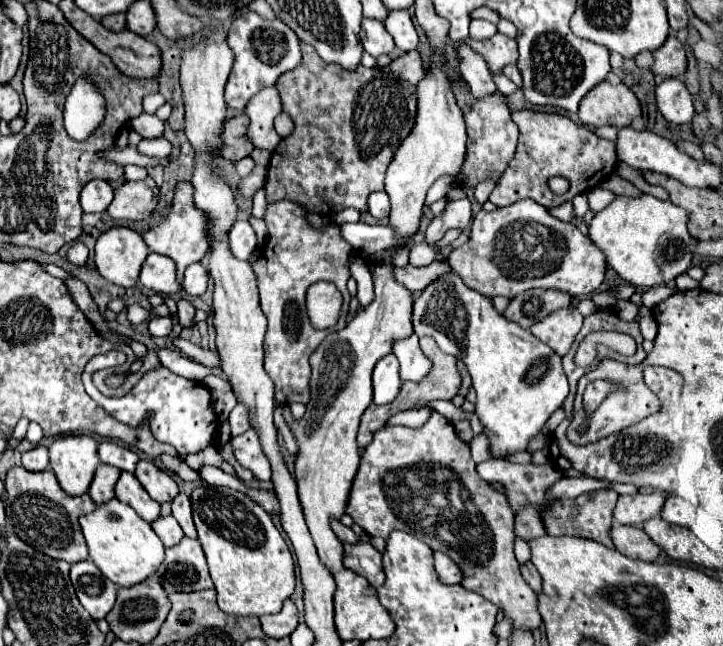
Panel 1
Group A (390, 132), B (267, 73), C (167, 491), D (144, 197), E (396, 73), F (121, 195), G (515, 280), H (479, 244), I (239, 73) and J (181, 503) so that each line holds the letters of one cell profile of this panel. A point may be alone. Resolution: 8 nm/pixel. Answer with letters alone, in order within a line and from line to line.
A E
B I
C
D F
G H
J

